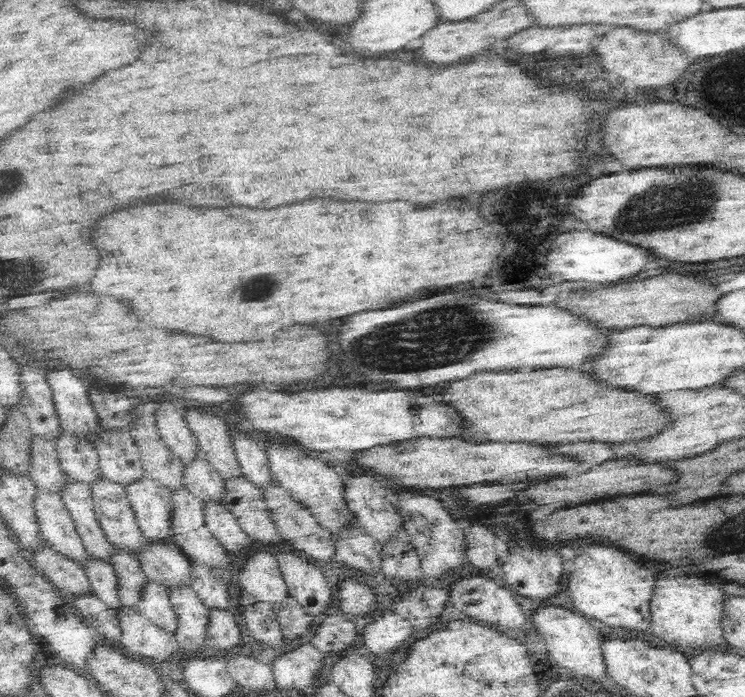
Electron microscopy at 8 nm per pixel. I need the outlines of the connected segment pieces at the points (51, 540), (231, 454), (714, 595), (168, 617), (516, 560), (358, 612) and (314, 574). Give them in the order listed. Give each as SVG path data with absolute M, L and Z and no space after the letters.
M40 492L35 507L46 544L56 553L64 555L66 559L86 568L93 556L77 533L75 520L63 499L58 495Z
M190 409L186 419L199 440L202 460L208 462L225 482L244 478L236 456L234 436L226 421L196 409Z
M655 572L657 575L656 590L651 602L652 632L668 646L688 646L688 648L666 648L676 652L698 652L718 648L724 650L726 637L724 634L724 609L728 600L722 589L712 584L704 583L702 578L694 576L674 577L665 572Z
M150 581L139 604L139 613L160 627L160 630L175 636L179 625L178 613L171 592L166 587Z
M512 541L506 545L509 547L511 561L506 563L501 571L504 572L504 582L508 590L513 594L520 594L524 598L538 600L538 604L548 602L550 598L556 598L560 594L560 582L564 576L564 562L556 551L552 551L550 547L543 550L538 546L528 545L526 541L519 543Z
M347 579L338 586L339 608L345 617L372 618L376 616L376 596L370 587Z
M278 553L276 557L291 596L296 599L298 604L304 606L303 609L308 615L312 614L315 618L318 616L318 618L325 618L326 620L328 618L326 614L332 606L332 588L326 582L319 566L310 563L309 560L296 557L292 553Z

